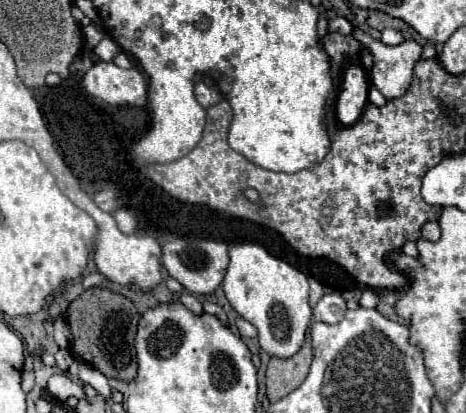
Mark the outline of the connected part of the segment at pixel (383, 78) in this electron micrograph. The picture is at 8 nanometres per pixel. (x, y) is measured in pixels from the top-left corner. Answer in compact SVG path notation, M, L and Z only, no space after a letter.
M355 28L353 36L363 44L369 46L375 58L371 82L385 98L397 98L405 94L411 84L411 68L423 54L423 46L415 40L405 40L397 46L385 46L379 40L373 40L367 32Z

